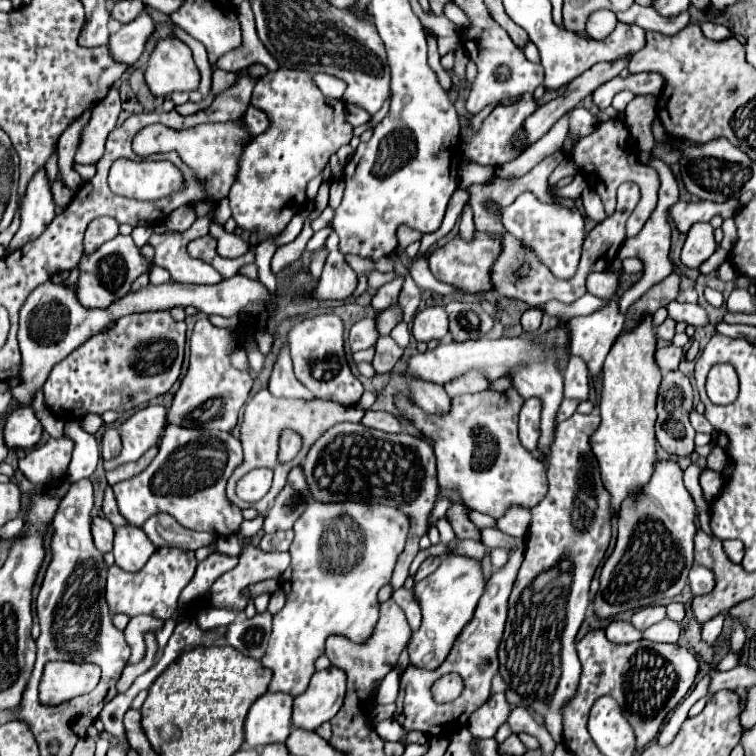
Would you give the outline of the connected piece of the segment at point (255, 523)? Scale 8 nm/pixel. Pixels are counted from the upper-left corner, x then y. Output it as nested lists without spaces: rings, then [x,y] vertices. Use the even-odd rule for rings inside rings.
[[[258,515],[258,517],[252,519],[252,521],[242,521],[240,531],[236,533],[236,537],[238,537],[238,539],[250,539],[250,537],[254,537],[254,535],[260,531],[262,521],[264,521],[262,515]]]

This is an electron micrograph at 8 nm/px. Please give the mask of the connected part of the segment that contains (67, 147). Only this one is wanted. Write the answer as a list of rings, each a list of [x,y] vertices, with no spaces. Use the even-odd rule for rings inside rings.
[[[90,105],[78,119],[74,119],[66,131],[60,135],[58,139],[58,167],[60,167],[60,173],[62,173],[62,181],[70,187],[70,189],[78,189],[82,185],[82,179],[78,177],[76,169],[74,169],[74,153],[78,151],[80,147],[80,137],[82,137],[82,131],[84,127],[88,125],[90,121],[90,115],[92,115],[92,107]]]

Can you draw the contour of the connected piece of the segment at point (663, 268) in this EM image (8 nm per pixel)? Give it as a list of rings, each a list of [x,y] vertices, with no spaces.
[[[652,157],[650,161],[648,161],[648,165],[650,167],[654,167],[656,171],[658,171],[659,179],[660,179],[660,188],[658,193],[658,202],[656,209],[651,214],[650,218],[644,225],[644,229],[636,235],[636,237],[632,237],[632,239],[626,239],[624,243],[622,243],[622,247],[620,247],[620,251],[618,251],[618,257],[620,259],[624,259],[624,257],[638,257],[642,263],[644,263],[644,273],[642,273],[642,277],[640,277],[640,281],[636,281],[628,291],[624,291],[624,295],[618,299],[618,309],[620,309],[620,313],[628,313],[628,309],[652,287],[652,285],[656,285],[656,283],[660,283],[662,279],[666,279],[670,273],[672,273],[672,269],[674,269],[674,265],[670,263],[670,259],[668,259],[668,247],[670,247],[670,231],[668,231],[668,210],[670,205],[674,205],[676,201],[679,201],[680,192],[678,187],[678,182],[671,171],[670,167],[664,163],[664,161],[660,161],[660,159],[656,159],[656,157]]]

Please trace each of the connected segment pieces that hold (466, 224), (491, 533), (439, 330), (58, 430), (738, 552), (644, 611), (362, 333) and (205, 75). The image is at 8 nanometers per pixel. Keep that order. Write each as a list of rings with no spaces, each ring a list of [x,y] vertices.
[[[466,203],[464,209],[462,209],[462,215],[460,215],[460,235],[470,239],[474,233],[474,223],[472,223],[472,209],[470,205]]]
[[[482,529],[482,541],[490,549],[502,547],[506,551],[510,551],[512,548],[518,548],[523,543],[522,538],[510,537],[510,535],[502,533],[500,529]]]
[[[428,307],[424,311],[418,311],[412,323],[412,335],[416,341],[432,341],[442,339],[448,333],[448,315],[444,307]]]
[[[42,391],[36,393],[36,397],[34,397],[34,401],[32,401],[32,407],[36,409],[36,413],[38,413],[44,429],[50,433],[50,437],[62,437],[62,435],[64,435],[64,423],[46,409],[44,399],[42,399]]]
[[[737,539],[723,540],[723,549],[733,563],[740,563],[744,556],[744,545]]]
[[[652,605],[652,607],[642,607],[632,615],[632,625],[640,631],[648,629],[650,625],[662,621],[666,617],[666,607],[664,605]]]
[[[362,319],[358,321],[352,329],[350,329],[350,349],[352,351],[360,351],[360,349],[368,349],[370,345],[374,345],[378,339],[376,327],[374,327],[374,319]]]
[[[174,27],[174,33],[176,33],[176,37],[180,37],[192,49],[194,61],[196,61],[200,73],[202,73],[202,83],[200,83],[198,91],[202,93],[202,97],[206,97],[208,91],[210,91],[210,75],[212,75],[212,69],[210,69],[210,63],[208,63],[208,57],[206,57],[206,49],[198,41],[194,41],[188,33],[184,33],[184,31],[180,31],[176,27]]]

